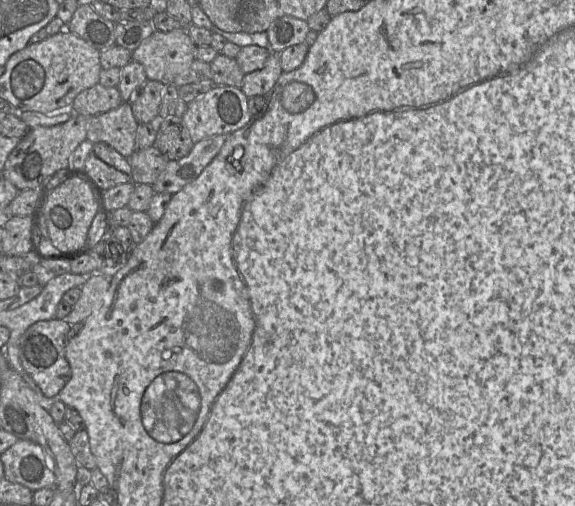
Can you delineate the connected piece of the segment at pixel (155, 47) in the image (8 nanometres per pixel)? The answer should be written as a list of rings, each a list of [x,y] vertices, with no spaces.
[[[186,28],[154,31],[131,58],[144,66],[148,80],[168,85],[195,60],[196,48]]]

